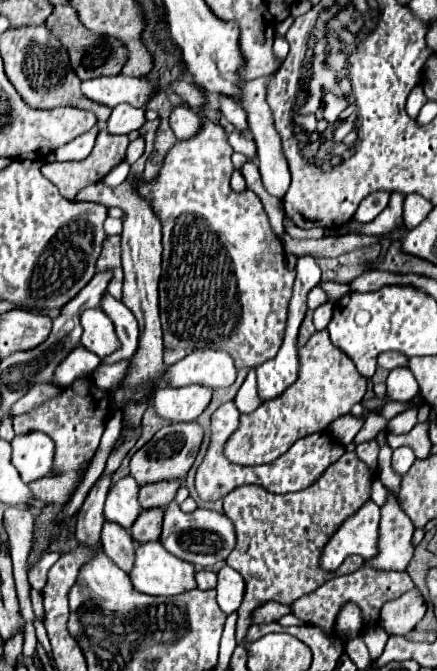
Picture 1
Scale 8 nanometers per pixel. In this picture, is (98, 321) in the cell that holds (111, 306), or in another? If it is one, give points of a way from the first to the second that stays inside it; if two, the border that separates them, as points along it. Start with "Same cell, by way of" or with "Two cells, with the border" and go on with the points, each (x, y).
Two cells, with the border (101, 307), (110, 317), (110, 320), (112, 320), (116, 336), (118, 336), (121, 342), (121, 348), (116, 350), (116, 353), (101, 359)

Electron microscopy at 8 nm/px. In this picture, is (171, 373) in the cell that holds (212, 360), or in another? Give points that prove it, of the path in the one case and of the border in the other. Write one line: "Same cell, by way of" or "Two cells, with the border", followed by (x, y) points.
Same cell, by way of (202, 372)

